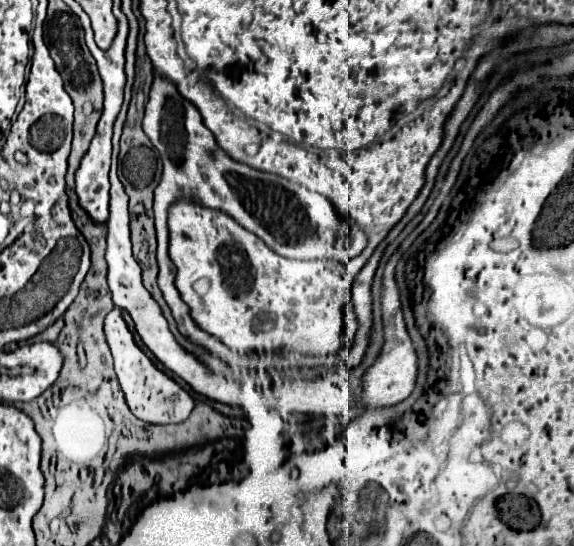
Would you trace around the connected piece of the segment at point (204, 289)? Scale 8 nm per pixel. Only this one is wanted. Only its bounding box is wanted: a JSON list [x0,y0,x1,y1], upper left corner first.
[168,200,356,354]

